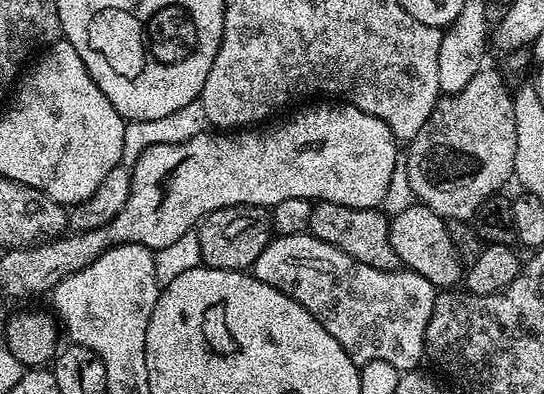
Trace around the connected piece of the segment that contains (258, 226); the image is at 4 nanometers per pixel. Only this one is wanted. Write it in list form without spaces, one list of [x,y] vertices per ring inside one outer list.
[[[233,205],[207,213],[196,232],[205,268],[246,271],[275,236],[274,218],[271,210],[264,205]]]

